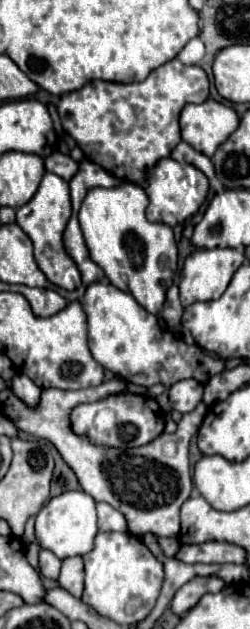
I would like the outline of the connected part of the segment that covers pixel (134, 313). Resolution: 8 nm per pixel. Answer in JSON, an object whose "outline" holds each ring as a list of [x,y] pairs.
{"outline":[[[95,281],[87,287],[81,299],[83,311],[89,323],[89,349],[95,361],[105,369],[113,371],[117,377],[151,387],[155,383],[165,385],[167,389],[181,379],[197,379],[199,383],[209,381],[213,375],[225,369],[225,359],[211,357],[199,345],[187,345],[179,337],[171,335],[159,325],[157,315],[147,313],[131,293],[123,293],[107,281]]]}

